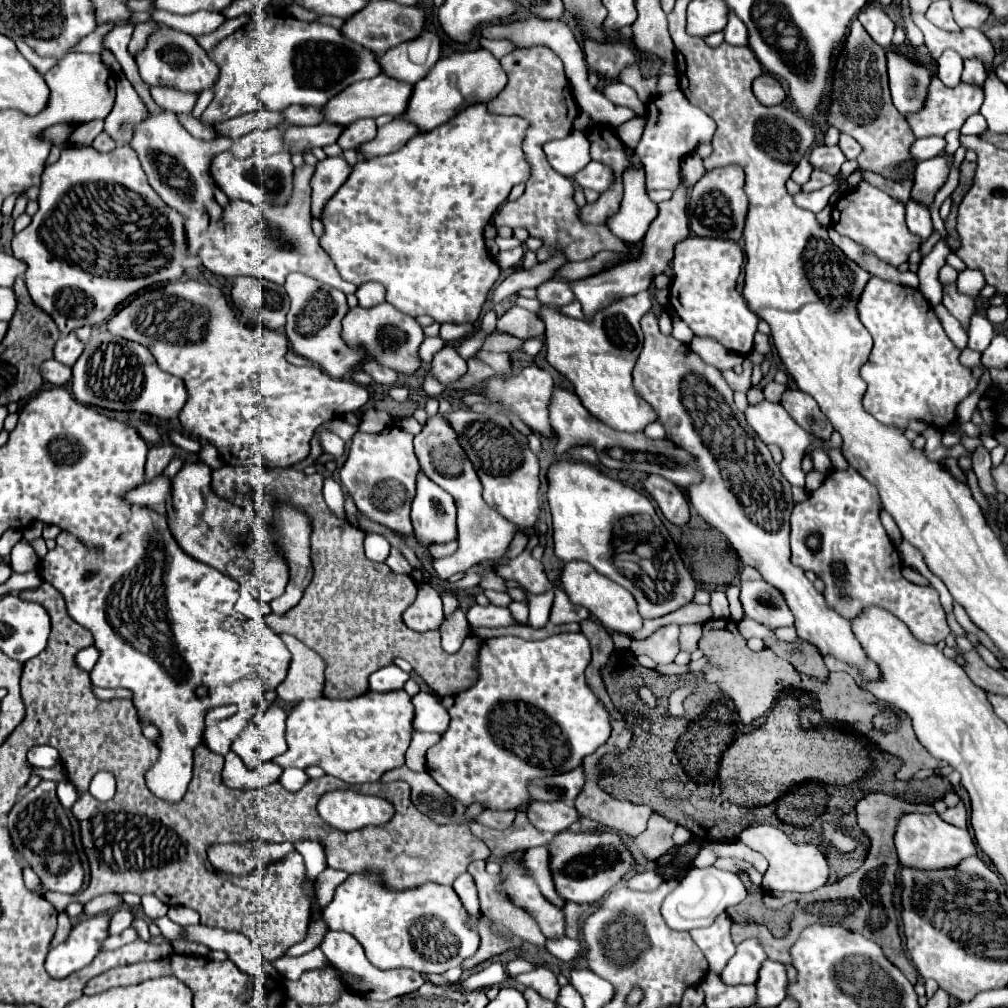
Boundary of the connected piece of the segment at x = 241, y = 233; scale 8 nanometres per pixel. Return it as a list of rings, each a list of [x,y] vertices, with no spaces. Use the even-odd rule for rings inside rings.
[[[303,164],[293,170],[293,198],[285,206],[253,206],[251,202],[229,200],[229,204],[221,212],[221,234],[207,226],[203,230],[203,246],[199,250],[199,260],[205,268],[219,276],[253,276],[265,278],[275,284],[283,284],[287,274],[301,272],[323,284],[329,284],[343,294],[353,294],[357,290],[355,284],[345,282],[335,262],[321,248],[319,238],[311,230],[311,186],[309,180],[313,176],[313,166]]]

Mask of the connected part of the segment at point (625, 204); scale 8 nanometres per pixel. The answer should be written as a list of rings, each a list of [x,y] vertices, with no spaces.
[[[627,168],[623,178],[625,196],[617,214],[607,222],[607,228],[625,244],[637,244],[645,238],[651,220],[657,216],[657,204],[645,192],[645,172]]]

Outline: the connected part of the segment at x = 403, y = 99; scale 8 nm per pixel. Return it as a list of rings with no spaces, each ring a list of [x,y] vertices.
[[[379,74],[375,78],[355,82],[353,86],[343,90],[339,96],[331,98],[323,106],[325,108],[325,120],[333,122],[333,124],[339,124],[339,126],[347,126],[351,122],[357,122],[357,120],[363,120],[363,118],[379,118],[383,114],[401,116],[407,110],[411,94],[413,94],[413,84],[389,78],[387,74]]]

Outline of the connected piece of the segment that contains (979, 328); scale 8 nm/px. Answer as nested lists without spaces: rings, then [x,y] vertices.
[[[973,314],[973,318],[969,320],[967,326],[967,336],[969,336],[969,348],[977,350],[977,352],[985,352],[985,348],[989,346],[991,338],[993,338],[993,324],[981,316],[981,314]]]

